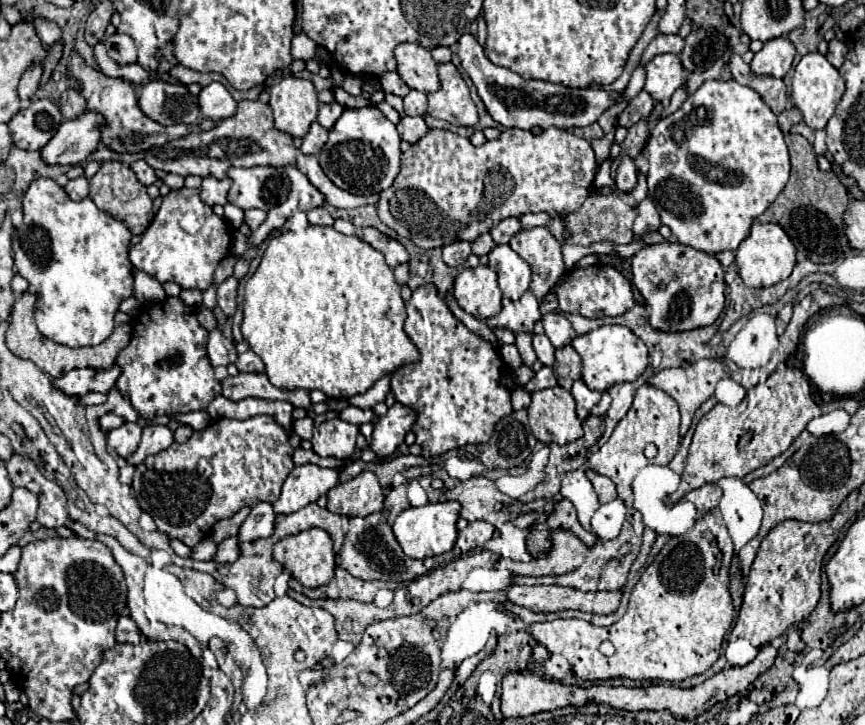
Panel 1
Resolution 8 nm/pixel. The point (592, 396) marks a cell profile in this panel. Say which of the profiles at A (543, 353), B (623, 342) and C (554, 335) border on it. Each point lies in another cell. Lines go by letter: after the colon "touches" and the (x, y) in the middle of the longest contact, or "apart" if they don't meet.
A: apart
B: touches (589, 386)
C: apart

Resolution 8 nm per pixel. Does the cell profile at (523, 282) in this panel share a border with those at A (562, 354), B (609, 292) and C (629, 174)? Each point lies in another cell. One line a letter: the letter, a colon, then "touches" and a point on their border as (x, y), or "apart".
A: apart
B: apart
C: apart

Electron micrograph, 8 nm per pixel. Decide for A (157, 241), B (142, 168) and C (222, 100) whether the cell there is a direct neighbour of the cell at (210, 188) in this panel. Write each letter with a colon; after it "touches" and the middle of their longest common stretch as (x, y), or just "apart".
A: touches (202, 199)
B: apart
C: apart

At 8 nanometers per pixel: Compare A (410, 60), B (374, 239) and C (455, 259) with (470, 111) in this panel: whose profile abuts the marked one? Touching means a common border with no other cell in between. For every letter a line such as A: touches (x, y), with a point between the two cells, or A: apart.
A: touches (439, 81)
B: apart
C: apart

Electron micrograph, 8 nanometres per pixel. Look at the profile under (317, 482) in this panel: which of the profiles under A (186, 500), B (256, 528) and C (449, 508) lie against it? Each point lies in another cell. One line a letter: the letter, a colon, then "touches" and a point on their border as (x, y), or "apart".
A: touches (282, 484)
B: touches (274, 510)
C: apart

